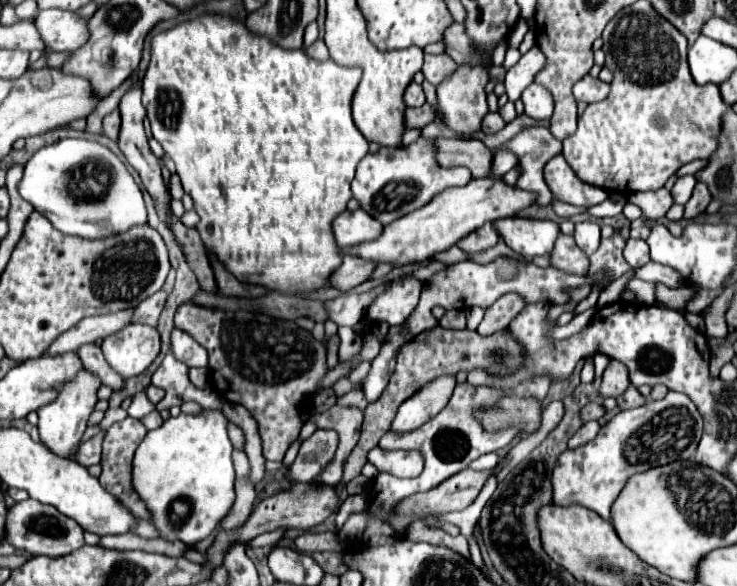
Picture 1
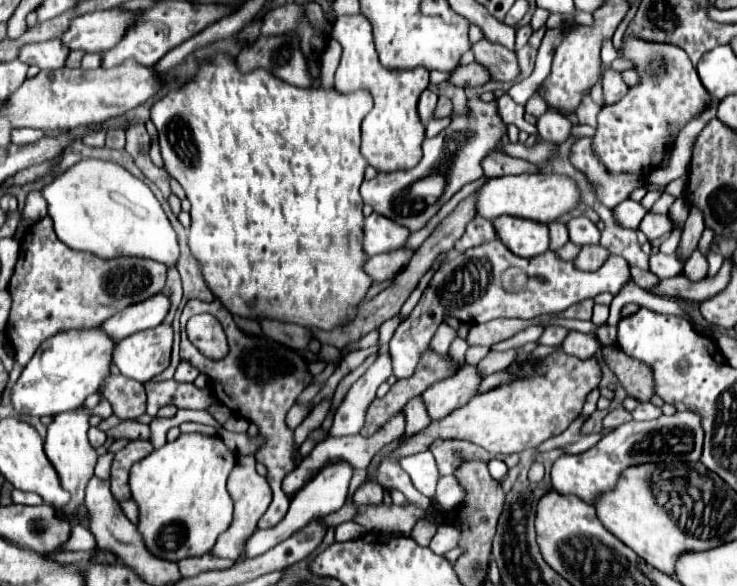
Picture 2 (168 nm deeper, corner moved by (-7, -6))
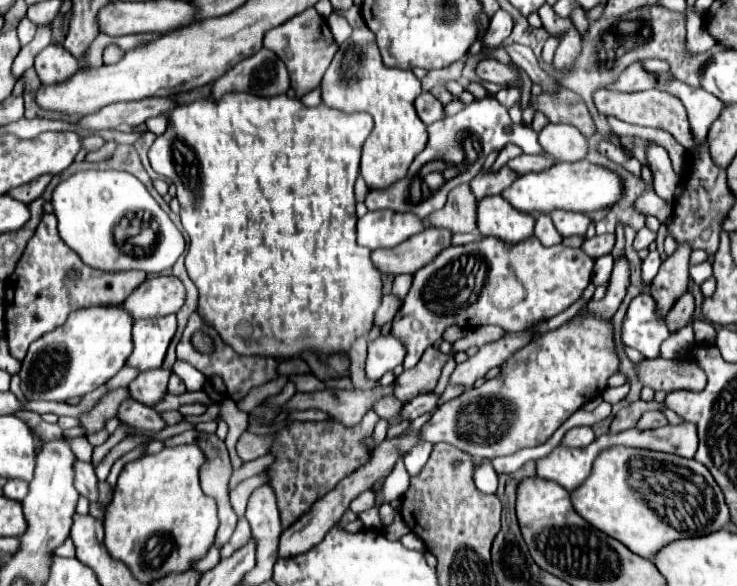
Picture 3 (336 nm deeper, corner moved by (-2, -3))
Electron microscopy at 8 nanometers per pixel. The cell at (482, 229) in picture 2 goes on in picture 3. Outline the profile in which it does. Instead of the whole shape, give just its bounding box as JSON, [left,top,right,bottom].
[428,184,478,232]

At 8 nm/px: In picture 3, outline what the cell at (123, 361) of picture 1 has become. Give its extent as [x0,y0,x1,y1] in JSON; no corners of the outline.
[128,314,176,370]

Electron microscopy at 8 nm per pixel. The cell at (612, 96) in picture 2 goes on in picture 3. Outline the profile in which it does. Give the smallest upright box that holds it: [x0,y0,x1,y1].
[610,62,656,92]

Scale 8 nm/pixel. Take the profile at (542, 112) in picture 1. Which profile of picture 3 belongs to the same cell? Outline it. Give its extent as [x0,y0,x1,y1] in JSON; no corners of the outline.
[538,124,588,162]

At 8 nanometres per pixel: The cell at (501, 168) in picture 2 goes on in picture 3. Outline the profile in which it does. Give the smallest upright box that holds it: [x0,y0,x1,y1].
[508,154,554,174]

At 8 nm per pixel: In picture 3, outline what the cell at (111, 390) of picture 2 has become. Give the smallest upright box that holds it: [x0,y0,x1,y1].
[118,396,168,432]

